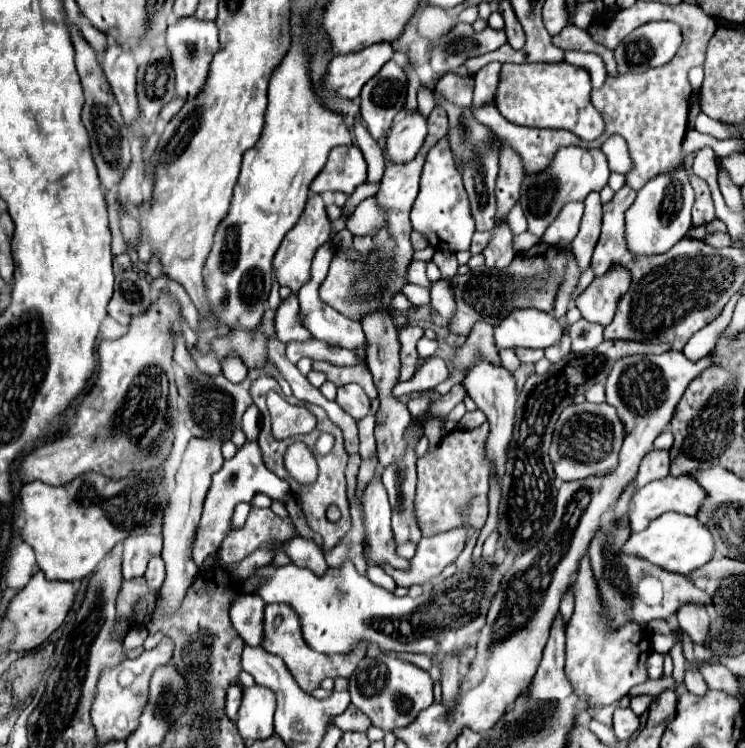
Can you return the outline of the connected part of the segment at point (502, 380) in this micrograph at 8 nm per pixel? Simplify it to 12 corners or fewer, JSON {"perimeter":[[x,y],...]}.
{"perimeter":[[478,358],[464,374],[486,414],[486,456],[502,474],[516,414],[516,382]]}

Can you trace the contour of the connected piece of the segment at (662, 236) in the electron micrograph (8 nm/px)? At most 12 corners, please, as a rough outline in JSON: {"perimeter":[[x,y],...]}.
{"perimeter":[[684,168],[658,174],[626,212],[632,254],[664,254],[692,228]]}

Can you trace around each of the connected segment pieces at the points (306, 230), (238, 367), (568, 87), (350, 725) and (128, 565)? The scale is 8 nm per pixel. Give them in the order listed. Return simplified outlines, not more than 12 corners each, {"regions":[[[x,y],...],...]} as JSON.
{"regions":[[[320,194],[284,236],[274,274],[298,292],[314,252],[330,240]],[[236,352],[222,358],[222,374],[230,382],[242,382],[246,364]],[[568,62],[502,64],[512,124],[596,140],[590,76]],[[348,706],[334,724],[342,732],[366,732],[370,718]],[[162,534],[126,538],[124,580],[144,576],[162,550]]]}

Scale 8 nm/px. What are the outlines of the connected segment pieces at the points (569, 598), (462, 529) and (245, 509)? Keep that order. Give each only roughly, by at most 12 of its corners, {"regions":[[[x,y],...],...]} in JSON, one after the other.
{"regions":[[[564,594],[560,604],[560,614],[564,626],[568,624],[574,610],[574,594]],[[468,526],[422,538],[398,586],[430,586],[464,550]],[[238,504],[232,514],[232,530],[244,526],[250,504]]]}

